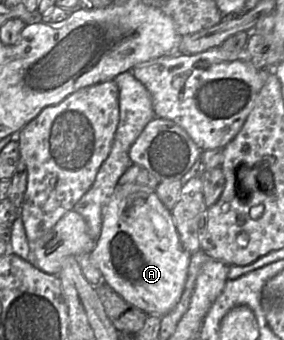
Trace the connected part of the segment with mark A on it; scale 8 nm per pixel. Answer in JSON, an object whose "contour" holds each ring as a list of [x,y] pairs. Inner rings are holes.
{"contour":[[[136,183],[117,184],[102,209],[102,228],[90,253],[90,260],[108,285],[128,304],[147,315],[162,317],[178,304],[186,284],[191,254],[183,247],[174,219],[153,189]]]}

